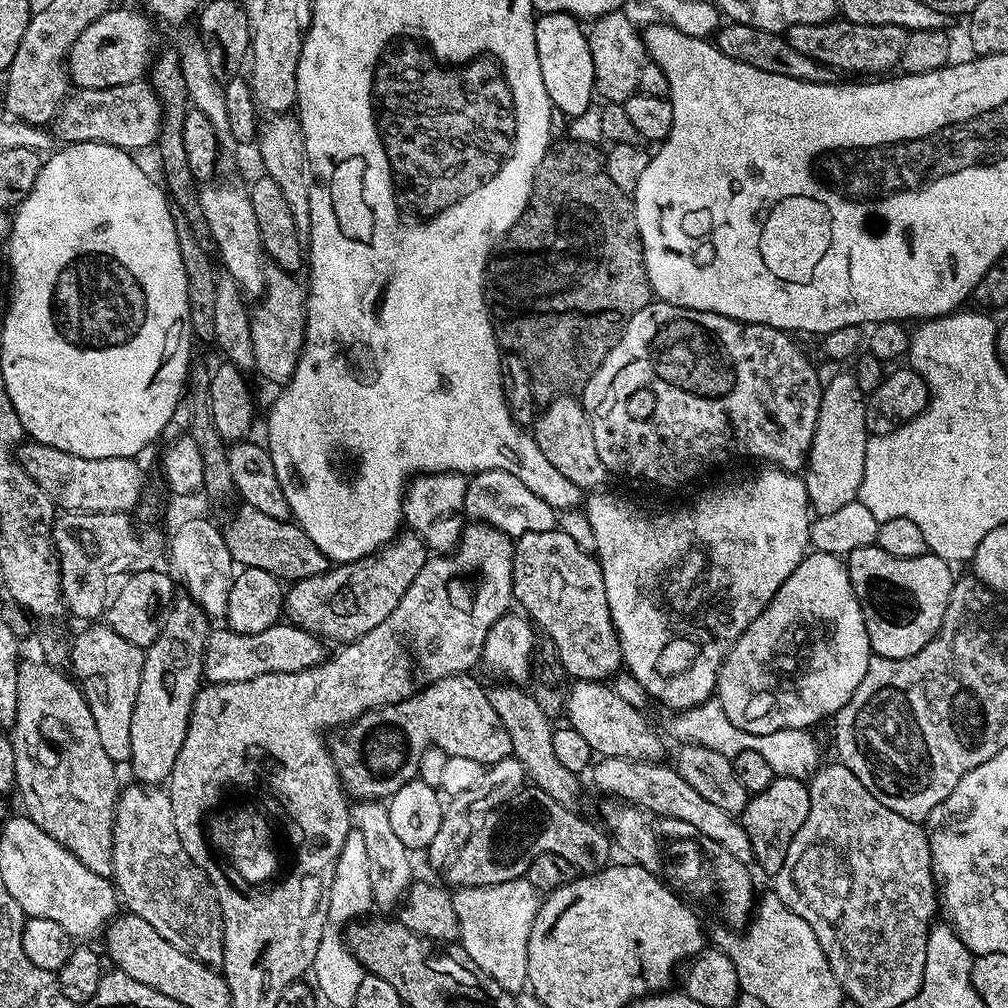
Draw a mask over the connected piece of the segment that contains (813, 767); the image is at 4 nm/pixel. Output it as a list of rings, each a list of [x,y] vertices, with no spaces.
[[[715,696],[709,697],[697,707],[679,711],[672,722],[672,732],[681,743],[700,744],[707,749],[718,750],[728,759],[736,757],[744,750],[756,750],[769,762],[776,776],[792,776],[805,779],[813,775],[819,767],[818,746],[812,732],[803,728],[778,730],[773,734],[754,735],[746,730],[738,730],[726,716],[722,704]]]

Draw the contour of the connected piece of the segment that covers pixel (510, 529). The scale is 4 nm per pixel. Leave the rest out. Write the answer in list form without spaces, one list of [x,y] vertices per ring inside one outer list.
[[[506,470],[478,472],[468,480],[463,515],[469,521],[494,526],[513,538],[527,532],[554,532],[558,528],[558,512],[554,505],[534,494],[526,482],[514,478],[514,474]]]

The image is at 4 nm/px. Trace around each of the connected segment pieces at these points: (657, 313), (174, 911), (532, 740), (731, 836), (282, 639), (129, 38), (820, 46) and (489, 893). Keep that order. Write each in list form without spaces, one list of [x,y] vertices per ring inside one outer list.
[[[653,302],[638,310],[638,314],[630,318],[622,338],[618,338],[610,354],[606,354],[602,366],[594,370],[582,389],[582,403],[588,415],[590,430],[594,430],[594,446],[598,446],[598,458],[605,469],[609,473],[617,472],[620,476],[633,476],[634,479],[645,480],[648,484],[657,484],[660,488],[680,488],[727,460],[764,460],[760,462],[767,462],[784,469],[785,472],[799,473],[808,463],[808,451],[814,442],[814,430],[818,426],[818,410],[824,390],[815,366],[792,340],[795,339],[789,333],[765,324],[741,323],[722,314],[679,308],[663,302]]]
[[[156,786],[135,787],[125,792],[123,789],[116,802],[111,879],[119,899],[127,911],[150,922],[150,926],[154,926],[154,930],[158,930],[158,934],[170,942],[170,946],[178,946],[178,950],[190,954],[203,964],[223,965],[224,931],[214,886],[208,881],[207,874],[190,858],[190,854],[186,854],[182,838],[178,838],[178,830],[174,826],[174,810],[167,791]]]
[[[507,682],[497,683],[497,688],[487,689],[490,706],[498,710],[498,718],[502,718],[502,726],[506,726],[506,734],[510,734],[512,755],[518,762],[522,762],[527,779],[535,787],[541,788],[554,802],[562,806],[575,809],[580,800],[581,777],[575,772],[566,770],[558,758],[554,758],[554,742],[552,741],[553,721],[538,706],[531,691],[520,686],[513,686]]]
[[[606,756],[595,761],[594,767],[591,769],[590,777],[596,783],[596,788],[608,798],[623,800],[625,804],[637,804],[640,808],[650,810],[657,818],[665,816],[666,818],[678,818],[681,822],[686,822],[690,826],[694,826],[694,830],[700,836],[710,838],[710,842],[718,842],[718,846],[722,846],[722,850],[726,850],[730,854],[734,854],[734,858],[738,858],[738,862],[751,865],[753,863],[752,847],[750,846],[750,838],[746,838],[746,830],[740,825],[739,819],[733,813],[721,810],[719,806],[714,806],[706,798],[702,798],[702,794],[698,794],[688,783],[686,778],[682,778],[677,774],[675,767],[664,765],[664,762],[645,762],[642,760],[623,760],[617,756]]]
[[[281,622],[259,634],[238,634],[227,626],[209,631],[204,647],[204,680],[208,684],[246,682],[262,674],[310,670],[326,659],[325,641],[291,622]]]
[[[114,7],[78,34],[66,57],[69,81],[77,89],[122,86],[141,79],[149,71],[154,59],[152,47],[156,44],[156,32],[152,29],[153,21],[141,12]]]
[[[843,18],[828,20],[825,24],[789,24],[786,33],[794,50],[822,62],[827,68],[841,68],[844,72],[876,72],[872,74],[888,74],[899,65],[908,34],[902,26],[866,26]]]
[[[527,878],[491,884],[490,886],[474,886],[473,888],[457,888],[452,892],[454,910],[458,913],[460,927],[459,945],[466,950],[466,954],[479,968],[498,986],[507,992],[519,994],[528,988],[528,939],[530,930],[534,926],[536,911],[542,903],[541,893],[534,886],[530,886]]]

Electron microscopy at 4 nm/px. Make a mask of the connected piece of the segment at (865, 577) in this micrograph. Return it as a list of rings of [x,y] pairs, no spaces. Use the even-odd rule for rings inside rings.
[[[858,546],[846,557],[846,567],[850,586],[858,598],[858,606],[862,610],[862,618],[866,622],[866,634],[870,638],[873,653],[891,660],[905,660],[922,646],[926,646],[940,633],[940,627],[946,614],[946,606],[950,602],[950,590],[954,579],[953,565],[947,560],[934,555],[918,558],[894,558],[894,554],[886,554],[886,550],[870,546]]]

